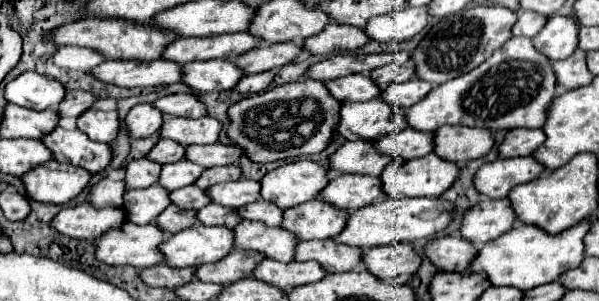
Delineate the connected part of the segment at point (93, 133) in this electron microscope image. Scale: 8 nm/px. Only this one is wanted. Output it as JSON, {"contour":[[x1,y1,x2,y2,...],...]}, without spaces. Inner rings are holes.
{"contour":[[91,108,77,118,77,128,95,142,111,142,119,130,117,110,103,112,103,110]]}

